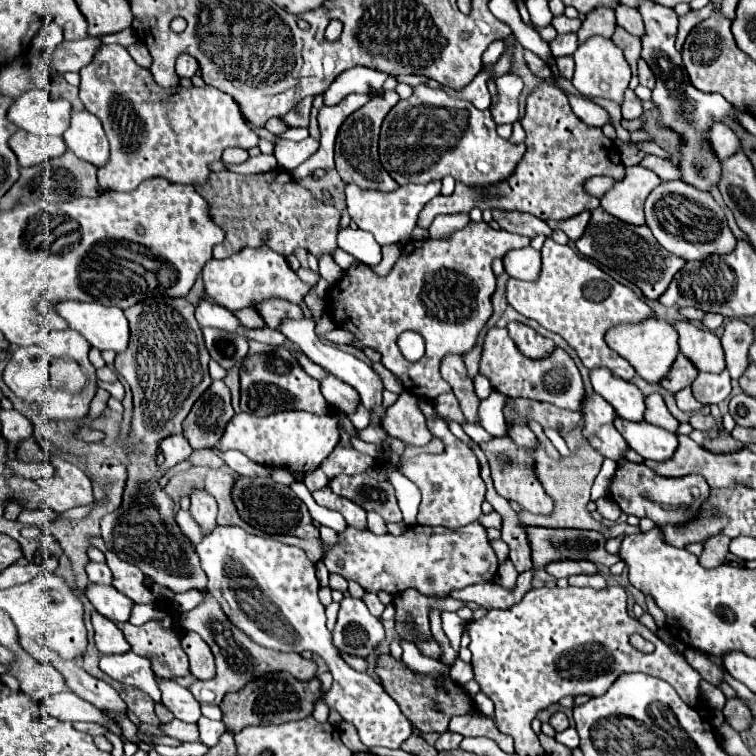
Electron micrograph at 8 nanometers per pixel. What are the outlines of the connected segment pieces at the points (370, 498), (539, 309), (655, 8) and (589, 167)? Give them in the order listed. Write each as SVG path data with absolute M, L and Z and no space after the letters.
M341 474L333 478L329 486L335 494L353 500L367 512L381 514L387 524L403 520L395 498L395 488L389 480L377 480L367 474L355 474L355 476Z
M547 238L541 248L541 256L543 270L537 282L507 282L509 304L519 314L533 318L547 330L563 336L577 350L579 358L589 370L607 368L619 378L631 380L635 376L635 370L625 358L621 358L607 346L605 334L617 324L639 324L647 318L655 318L655 312L647 306L645 300L637 298L637 294L631 288L615 282L609 274L597 268L597 264L581 256L571 246L559 246L551 238Z
M641 2L639 12L647 28L647 34L641 40L643 42L641 58L647 60L647 64L651 66L657 78L657 86L653 88L653 104L655 104L655 110L659 112L659 124L683 136L683 144L679 148L679 162L677 162L681 180L699 190L711 192L711 178L723 178L723 168L721 168L721 160L715 156L707 140L707 134L715 122L735 114L735 106L729 104L721 94L701 92L691 84L687 70L683 66L681 52L675 48L679 16L673 8L665 8L653 2Z
M545 76L543 80L547 82L533 90L525 104L525 116L521 118L521 124L527 132L527 152L521 158L515 174L507 182L501 182L499 186L491 186L487 190L469 188L457 182L455 192L451 196L439 194L437 198L425 204L417 220L419 226L427 228L437 214L469 212L475 206L481 210L501 208L529 212L541 220L565 220L577 216L579 212L591 212L599 206L599 200L585 194L583 190L583 182L587 178L597 174L613 176L615 180L623 178L623 162L619 158L615 142L609 140L601 132L601 128L587 126L581 118L575 116L569 98L559 88L549 84L551 76Z

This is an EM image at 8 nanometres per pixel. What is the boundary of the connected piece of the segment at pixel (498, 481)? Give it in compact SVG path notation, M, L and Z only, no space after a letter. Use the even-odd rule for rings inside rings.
M509 436L503 438L493 438L491 442L483 444L483 452L489 458L489 466L491 466L491 476L493 476L493 484L495 490L507 498L507 500L515 500L517 504L521 504L525 510L535 512L535 514L549 514L553 510L553 502L551 498L545 494L545 490L539 486L539 482L535 482L535 474L531 470L533 466L533 452L527 452L519 446L515 446ZM497 454L507 454L511 458L511 464L503 464L497 460Z

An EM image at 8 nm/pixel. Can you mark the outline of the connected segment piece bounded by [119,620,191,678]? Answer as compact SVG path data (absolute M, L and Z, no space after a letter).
M149 620L141 626L119 626L131 644L131 650L151 660L157 678L161 676L187 676L189 660L181 648L181 630L177 624L165 628L159 620Z

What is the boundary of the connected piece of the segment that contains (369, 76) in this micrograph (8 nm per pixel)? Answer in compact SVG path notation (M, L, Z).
M353 66L351 70L341 72L335 82L327 88L325 92L325 104L337 104L341 102L345 96L349 94L377 94L383 90L385 80L389 78L389 74L375 70L375 68L367 68L367 66Z

